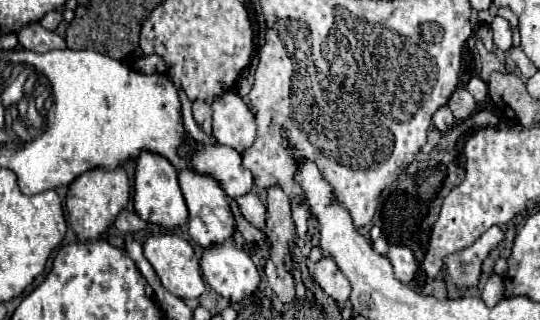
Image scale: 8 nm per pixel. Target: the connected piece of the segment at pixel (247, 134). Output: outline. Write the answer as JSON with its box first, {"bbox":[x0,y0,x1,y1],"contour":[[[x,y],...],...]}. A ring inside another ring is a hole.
{"bbox":[213,92,255,154],"contour":[[[225,92],[213,102],[213,136],[219,144],[235,148],[239,154],[255,142],[255,116],[237,92]]]}

